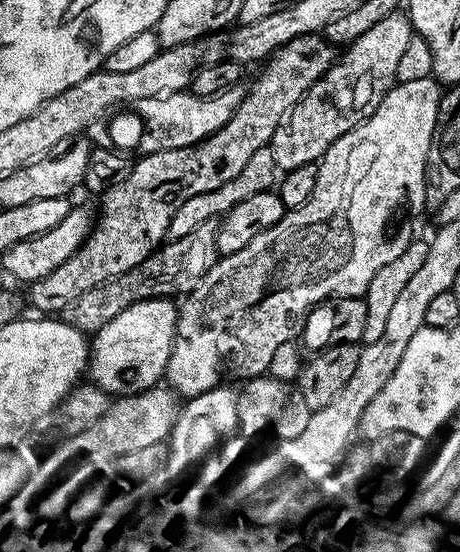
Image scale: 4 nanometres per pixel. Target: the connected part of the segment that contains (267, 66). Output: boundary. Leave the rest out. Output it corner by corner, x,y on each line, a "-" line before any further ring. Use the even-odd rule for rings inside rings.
319,34
293,38
276,50
274,56
262,65
263,73
252,82
251,86
249,85
249,91
238,110
225,126
209,134
207,139
185,146
183,149
161,150
157,153
140,155
137,159
139,161
136,164
134,161
128,167
126,174
102,193
100,200
103,201
99,204
99,212
97,208
97,219
94,221
91,233
83,239
80,248
69,258
65,258
65,262
61,262
61,266
57,266
53,274
40,280
30,281
28,288
31,289
25,292
30,307
32,304
39,314
62,313
63,308
81,298
85,290
93,290
93,286
101,286
101,282
117,278
125,274
125,270
133,270
137,262
145,262
145,258
149,258
149,254
164,243
169,222
173,214
177,214
181,202
189,202
193,194
205,194
205,190
217,190
217,186
229,182
229,178
234,178
244,168
245,162
249,162
249,157
255,151
270,145
273,134
279,129
279,125
288,119
291,109
306,97
312,86
326,72
332,71
336,63
335,52
336,49
331,43

